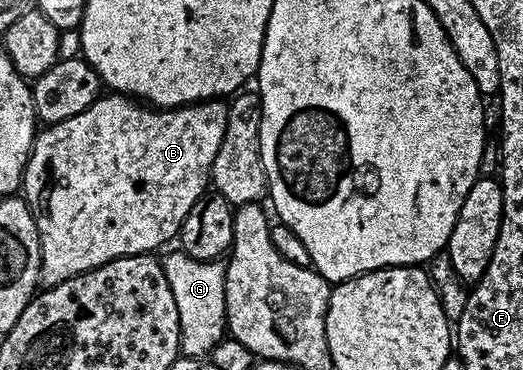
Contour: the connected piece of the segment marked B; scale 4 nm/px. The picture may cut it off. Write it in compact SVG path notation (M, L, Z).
M102 94L92 102L92 106L88 106L88 110L80 110L80 114L72 114L72 118L64 118L64 122L56 122L43 127L35 135L34 149L31 150L26 163L21 186L24 199L30 205L30 212L38 227L38 235L42 238L41 283L46 288L51 288L82 272L91 272L94 268L104 266L116 258L153 253L158 250L154 248L168 243L173 236L175 239L182 231L182 223L188 210L192 210L192 206L196 206L196 202L202 197L203 192L207 191L208 185L211 183L210 171L214 165L216 150L220 150L220 142L224 138L224 130L227 126L228 107L218 98L199 100L196 104L185 104L182 108L157 109L129 96Z

